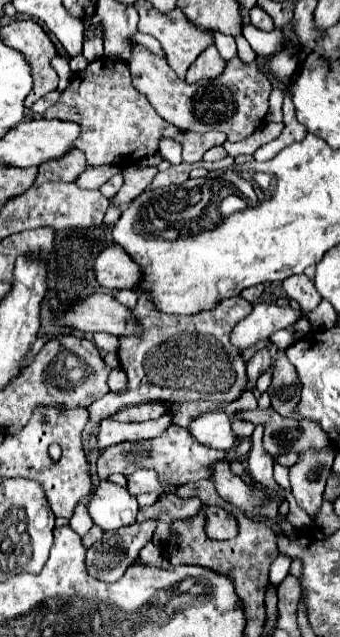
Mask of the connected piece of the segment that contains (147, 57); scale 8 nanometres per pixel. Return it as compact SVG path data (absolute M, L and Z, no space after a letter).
M133 45L127 65L131 69L133 87L147 97L153 109L167 123L183 131L205 133L205 131L217 129L217 131L223 131L229 141L239 141L251 135L267 115L271 81L263 71L259 71L257 61L243 63L239 57L233 57L227 61L225 71L219 77L201 79L191 85L179 79L173 73L173 69L169 69L167 61L163 61L143 45Z

